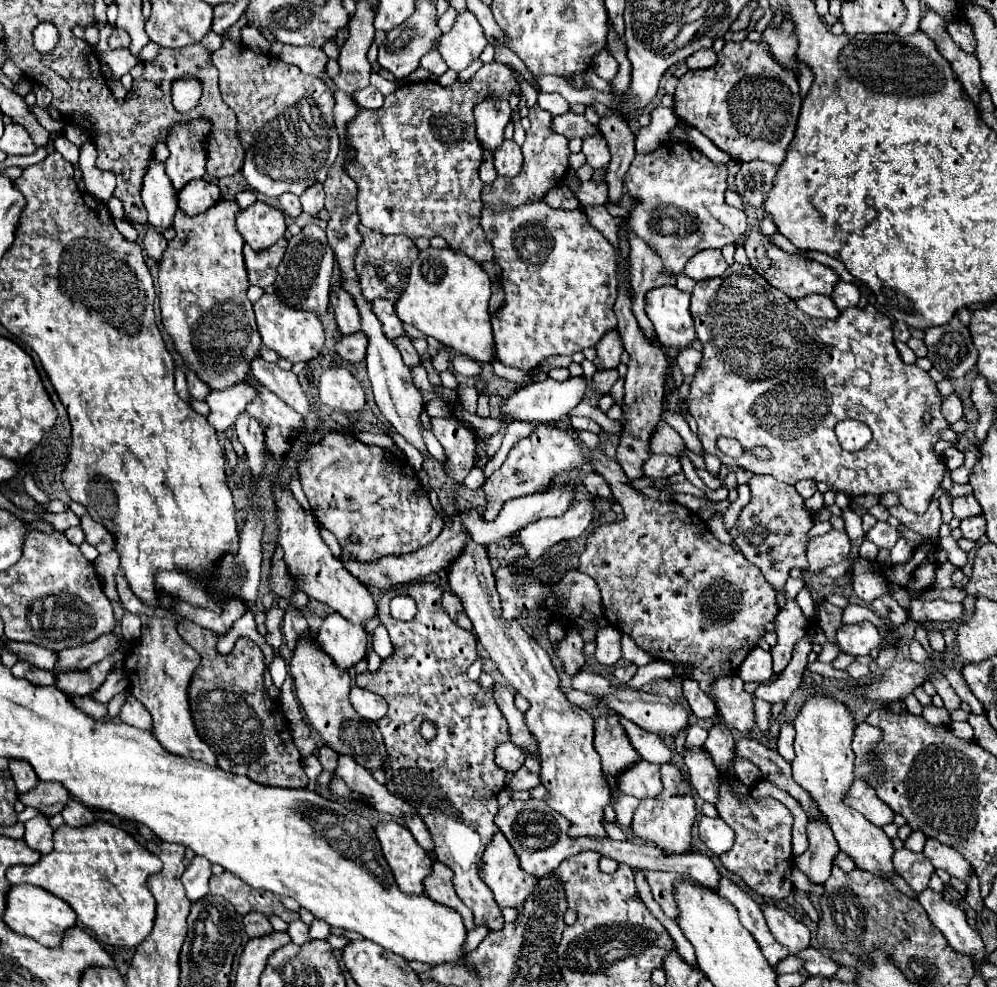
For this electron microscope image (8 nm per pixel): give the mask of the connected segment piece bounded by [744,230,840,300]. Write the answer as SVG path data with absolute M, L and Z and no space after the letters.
M750 230L748 236L746 236L746 242L744 242L744 248L746 248L746 254L748 254L748 260L750 260L750 266L768 282L772 284L774 288L782 290L788 298L792 300L800 300L804 296L810 296L810 294L824 294L824 296L832 296L832 290L834 286L840 282L840 276L836 270L816 262L816 260L810 260L810 258L804 258L804 256L798 256L798 254L788 254L784 250L780 250L776 244L772 244L772 240L768 236L764 236L760 230Z

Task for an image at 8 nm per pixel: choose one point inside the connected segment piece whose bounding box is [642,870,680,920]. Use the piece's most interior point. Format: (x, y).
(660, 883)

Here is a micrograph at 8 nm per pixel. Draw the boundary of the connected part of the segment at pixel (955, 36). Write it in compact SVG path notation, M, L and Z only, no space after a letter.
M948 22L946 24L946 30L950 34L950 38L968 54L974 54L974 48L976 48L976 40L974 40L974 34L972 34L972 28L966 24L966 22Z

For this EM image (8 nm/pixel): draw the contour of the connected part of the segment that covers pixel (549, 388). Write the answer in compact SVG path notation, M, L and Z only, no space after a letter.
M546 378L544 382L536 382L536 384L516 390L512 396L508 396L500 404L500 416L506 424L502 424L502 430L494 437L492 436L492 441L486 442L488 457L491 459L500 448L508 422L552 422L552 420L558 420L558 418L570 414L570 410L584 398L584 392L586 392L584 378L570 378L566 382L556 382L552 378Z

